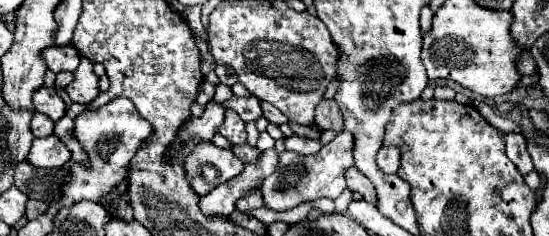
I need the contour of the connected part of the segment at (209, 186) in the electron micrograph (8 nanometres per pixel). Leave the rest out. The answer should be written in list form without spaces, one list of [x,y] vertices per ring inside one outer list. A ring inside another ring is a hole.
[[[200,142],[186,158],[184,168],[190,186],[204,196],[218,184],[238,176],[244,170],[244,162],[240,162],[232,150],[218,148],[212,142]]]

